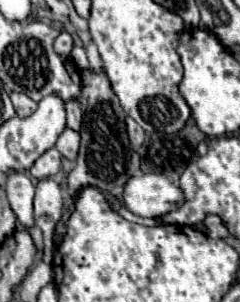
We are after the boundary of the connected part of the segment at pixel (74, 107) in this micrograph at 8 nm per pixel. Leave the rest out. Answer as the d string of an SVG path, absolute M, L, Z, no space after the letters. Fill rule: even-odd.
M78 97L68 101L66 103L66 113L68 113L68 127L78 131L80 129L80 123L82 123L82 109L80 109L80 103L78 103Z

